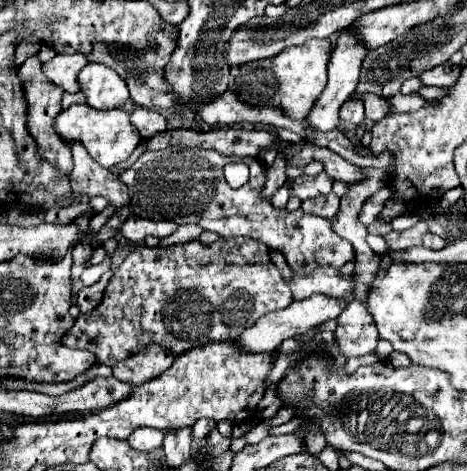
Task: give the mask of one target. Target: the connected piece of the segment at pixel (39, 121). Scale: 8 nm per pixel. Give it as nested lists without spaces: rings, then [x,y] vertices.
[[[37,56],[27,58],[21,66],[19,66],[19,76],[23,80],[25,86],[25,98],[29,104],[27,110],[27,124],[29,124],[29,132],[31,136],[37,140],[39,144],[39,156],[45,158],[47,162],[51,162],[53,166],[57,166],[61,170],[63,176],[69,176],[71,168],[73,168],[73,160],[69,156],[69,146],[63,144],[61,136],[57,136],[55,132],[55,118],[61,114],[61,96],[63,96],[63,88],[59,88],[57,84],[49,82],[47,76],[41,70],[41,60]]]

